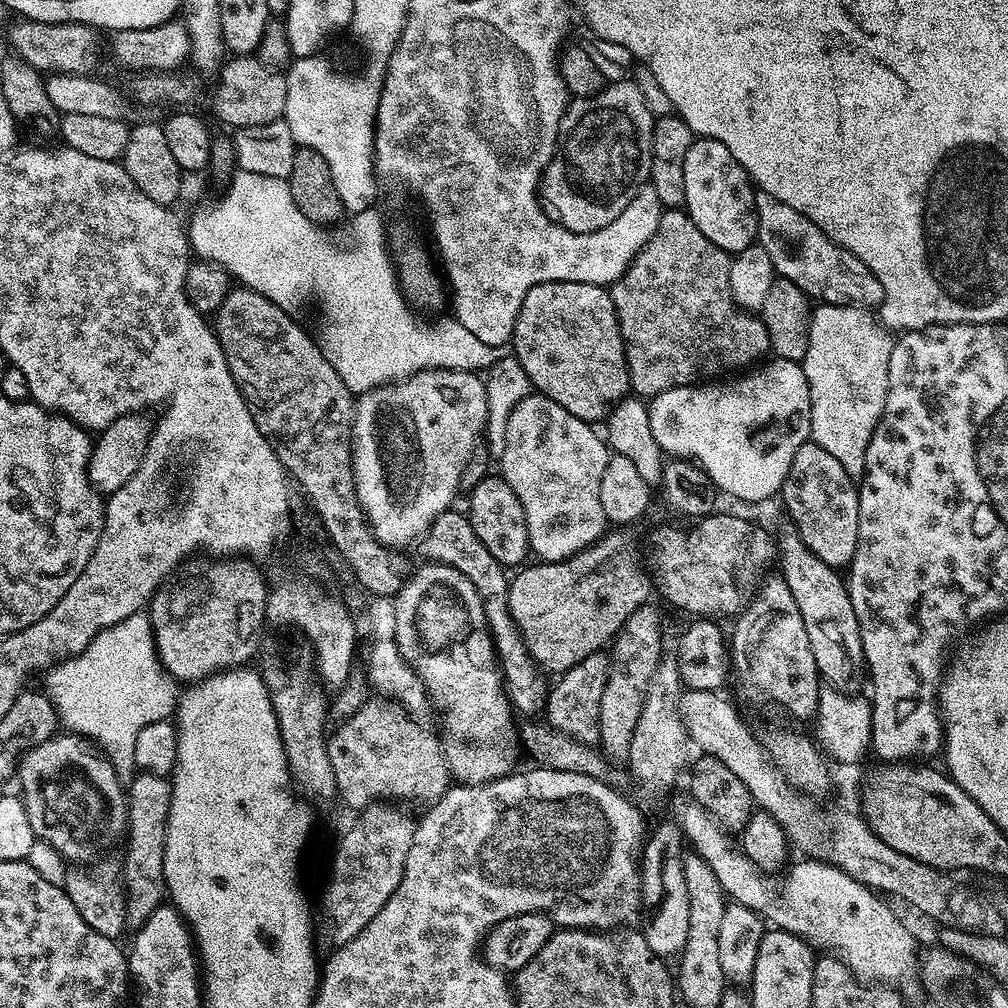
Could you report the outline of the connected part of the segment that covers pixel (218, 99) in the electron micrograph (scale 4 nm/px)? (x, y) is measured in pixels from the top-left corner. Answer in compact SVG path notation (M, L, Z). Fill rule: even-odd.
M233 55L225 59L215 77L217 78L216 93L212 96L217 118L229 124L229 129L232 130L246 126L266 126L266 122L281 119L286 110L286 78L284 75L285 73L276 72L261 60L257 60L255 55Z

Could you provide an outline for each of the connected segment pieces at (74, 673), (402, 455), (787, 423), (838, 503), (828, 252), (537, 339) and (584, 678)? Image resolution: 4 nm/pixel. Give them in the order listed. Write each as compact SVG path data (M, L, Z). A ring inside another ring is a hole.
M144 614L103 628L86 650L57 664L46 679L46 694L60 715L61 725L69 733L87 736L122 778L131 777L137 769L135 743L142 728L159 720L167 721L178 703L177 681L156 657L152 621Z
M426 369L419 372L407 380L399 383L387 383L383 387L372 388L368 392L359 393L356 400L356 419L352 421L352 473L354 474L354 482L356 483L356 496L361 499L364 510L364 516L368 519L368 527L376 536L376 541L383 544L385 548L393 550L401 550L407 544L419 541L428 533L428 528L432 523L453 507L452 504L458 497L460 492L460 479L462 478L462 470L466 466L466 462L470 458L470 454L481 443L482 437L486 432L488 423L488 406L486 404L486 390L484 389L484 381L475 371L459 372L454 369ZM384 423L388 423L392 427L392 444L384 444L384 440L380 437L380 427Z
M779 358L769 359L767 362L753 367L747 374L740 374L732 379L736 378L737 380L732 380L729 384L720 384L724 382L704 382L699 386L671 388L662 394L651 397L650 403L648 404L650 431L654 434L654 442L658 442L658 446L665 454L672 458L679 458L691 462L695 461L695 463L699 465L700 470L708 475L709 481L711 481L721 493L724 491L726 495L733 496L736 500L760 500L763 498L764 492L768 492L772 488L772 432L804 432L804 434L808 434L812 431L812 427L808 421L808 415L812 409L812 403L810 402L810 386L804 377L803 367L801 367L797 361L782 360Z
M805 442L792 456L788 473L784 476L784 508L788 511L791 527L801 536L810 551L840 570L851 565L858 546L858 491L857 481L822 446Z
M762 191L756 193L756 217L758 218L756 239L762 250L770 254L770 262L774 266L777 277L794 282L794 286L798 286L809 298L821 304L849 304L855 308L869 310L883 304L882 282L878 282L876 275L859 258L835 244L822 230L818 230L818 226L810 222L810 218L798 214L798 210L786 206L786 202L778 202L774 194L766 194Z
M555 280L534 286L518 310L514 334L510 341L516 361L526 370L529 385L539 395L548 396L558 406L570 410L589 422L603 421L619 400L629 395L628 363L618 314L614 310L611 291L599 284Z
M603 651L590 653L584 660L578 662L568 672L559 677L557 684L551 685L546 705L546 720L553 729L561 732L562 735L576 740L580 744L595 745L599 741L599 707L602 703L603 690L606 688L610 660Z

